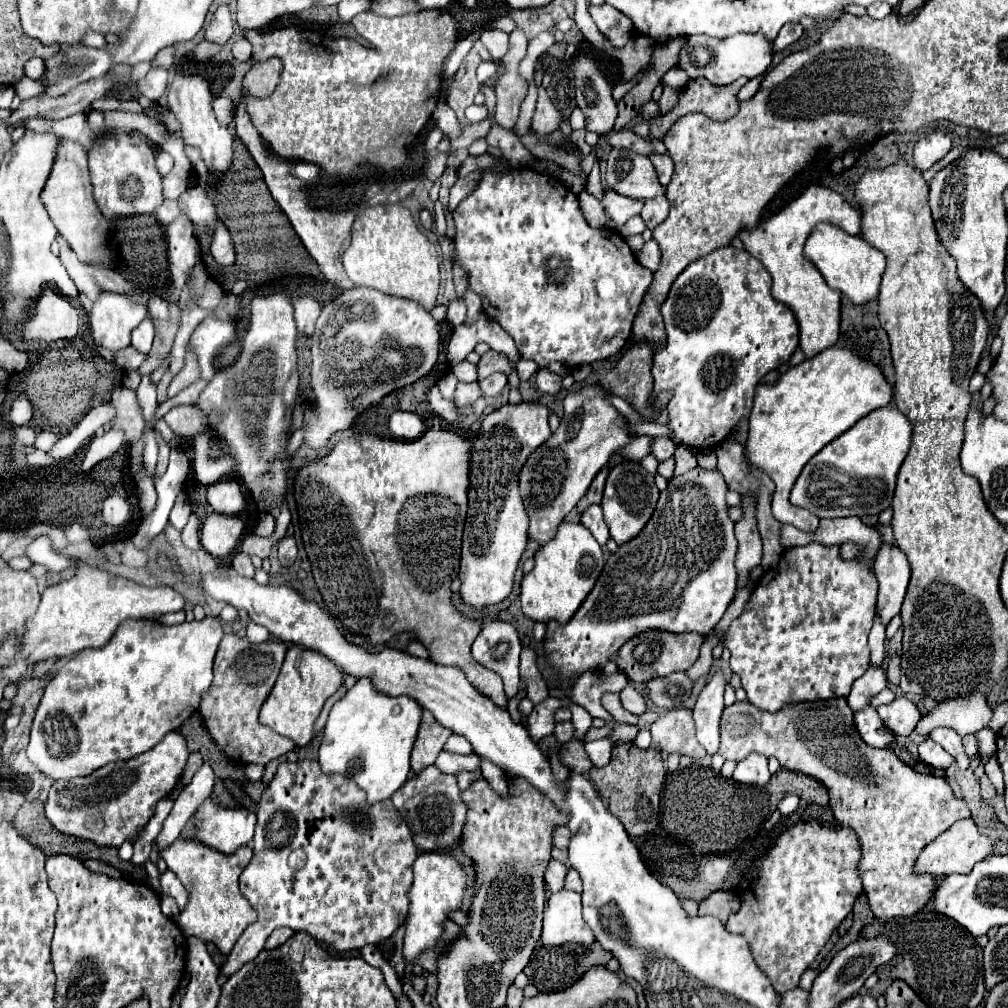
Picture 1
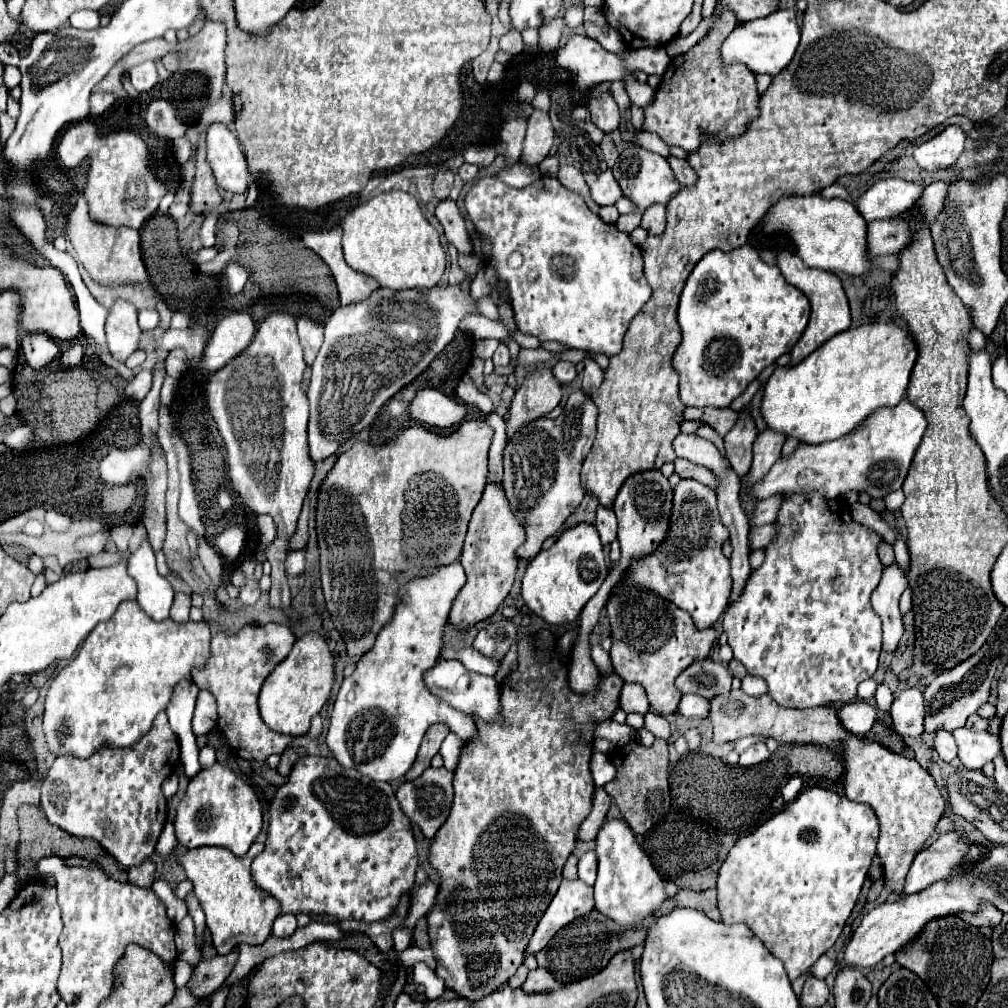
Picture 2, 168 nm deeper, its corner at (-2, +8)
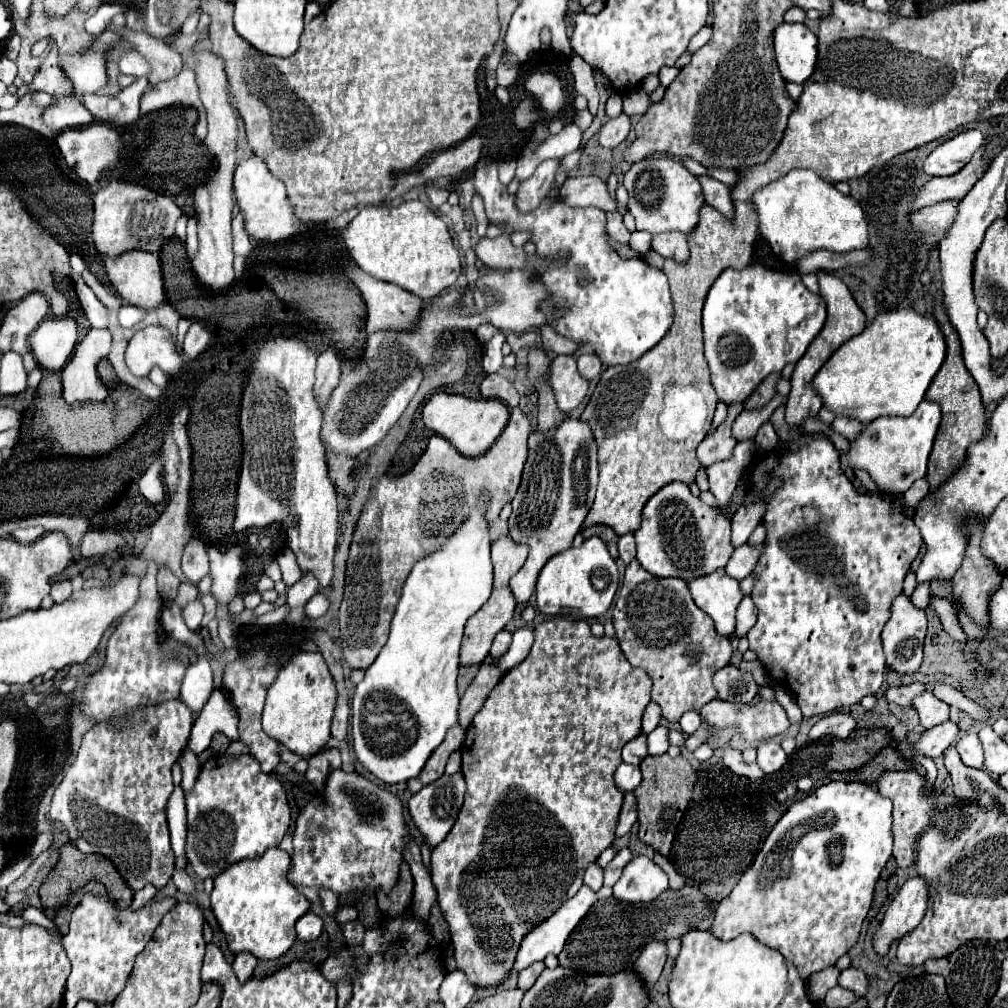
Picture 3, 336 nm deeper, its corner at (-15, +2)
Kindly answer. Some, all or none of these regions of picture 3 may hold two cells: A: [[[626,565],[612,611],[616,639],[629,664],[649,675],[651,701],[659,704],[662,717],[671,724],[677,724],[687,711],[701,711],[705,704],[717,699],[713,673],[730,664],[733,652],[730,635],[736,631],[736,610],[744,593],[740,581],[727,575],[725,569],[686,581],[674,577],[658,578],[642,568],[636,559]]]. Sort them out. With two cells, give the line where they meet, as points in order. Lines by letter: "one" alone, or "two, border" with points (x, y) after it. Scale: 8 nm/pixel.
A: two, border (687, 581), (686, 584), (692, 601), (710, 617), (719, 633), (729, 637)

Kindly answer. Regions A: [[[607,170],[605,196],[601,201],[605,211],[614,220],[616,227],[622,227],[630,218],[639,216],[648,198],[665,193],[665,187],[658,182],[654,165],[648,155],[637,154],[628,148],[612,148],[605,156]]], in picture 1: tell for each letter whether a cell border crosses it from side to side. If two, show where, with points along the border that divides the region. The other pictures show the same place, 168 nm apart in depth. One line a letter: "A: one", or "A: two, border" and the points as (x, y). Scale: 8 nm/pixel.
A: two, border (608, 188), (621, 195), (644, 201)

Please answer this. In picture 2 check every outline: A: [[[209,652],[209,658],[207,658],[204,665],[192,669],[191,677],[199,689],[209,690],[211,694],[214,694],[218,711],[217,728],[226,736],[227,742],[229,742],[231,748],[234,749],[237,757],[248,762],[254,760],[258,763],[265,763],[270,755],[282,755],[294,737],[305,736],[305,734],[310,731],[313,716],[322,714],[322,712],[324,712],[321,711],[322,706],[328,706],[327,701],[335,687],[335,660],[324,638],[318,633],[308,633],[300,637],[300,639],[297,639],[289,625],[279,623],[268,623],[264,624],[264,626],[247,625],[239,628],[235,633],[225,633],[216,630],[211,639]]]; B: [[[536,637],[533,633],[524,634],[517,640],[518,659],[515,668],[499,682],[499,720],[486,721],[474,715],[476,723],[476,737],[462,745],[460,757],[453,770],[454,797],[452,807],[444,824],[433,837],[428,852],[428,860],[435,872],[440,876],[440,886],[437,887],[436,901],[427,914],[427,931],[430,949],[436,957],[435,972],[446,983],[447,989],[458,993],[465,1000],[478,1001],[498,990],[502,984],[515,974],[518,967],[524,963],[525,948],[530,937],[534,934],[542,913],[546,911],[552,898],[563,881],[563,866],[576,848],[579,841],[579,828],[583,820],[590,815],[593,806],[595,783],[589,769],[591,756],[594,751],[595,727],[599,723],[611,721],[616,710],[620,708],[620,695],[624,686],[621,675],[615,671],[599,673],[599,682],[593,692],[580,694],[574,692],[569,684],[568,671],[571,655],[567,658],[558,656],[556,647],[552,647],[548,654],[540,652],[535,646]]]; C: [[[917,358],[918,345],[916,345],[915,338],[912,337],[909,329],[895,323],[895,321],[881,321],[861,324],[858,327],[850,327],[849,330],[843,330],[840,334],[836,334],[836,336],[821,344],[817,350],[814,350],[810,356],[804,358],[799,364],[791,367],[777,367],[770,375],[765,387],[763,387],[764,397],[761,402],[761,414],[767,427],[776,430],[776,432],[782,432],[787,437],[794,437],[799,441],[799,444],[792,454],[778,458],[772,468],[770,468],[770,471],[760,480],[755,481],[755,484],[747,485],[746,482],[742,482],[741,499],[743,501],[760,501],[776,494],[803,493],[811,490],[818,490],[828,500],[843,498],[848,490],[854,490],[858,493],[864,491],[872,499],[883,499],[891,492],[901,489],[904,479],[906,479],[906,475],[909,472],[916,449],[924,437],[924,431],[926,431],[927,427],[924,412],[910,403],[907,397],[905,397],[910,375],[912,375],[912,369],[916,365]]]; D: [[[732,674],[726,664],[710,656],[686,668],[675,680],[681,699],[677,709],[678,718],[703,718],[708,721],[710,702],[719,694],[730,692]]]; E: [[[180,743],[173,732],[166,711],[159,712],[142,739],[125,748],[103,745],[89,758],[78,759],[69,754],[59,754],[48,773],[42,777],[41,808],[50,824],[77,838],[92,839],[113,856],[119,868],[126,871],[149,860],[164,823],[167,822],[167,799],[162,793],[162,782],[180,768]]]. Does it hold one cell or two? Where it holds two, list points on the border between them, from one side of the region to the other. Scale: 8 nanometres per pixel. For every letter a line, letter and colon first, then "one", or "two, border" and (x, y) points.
A: two, border (296, 638), (289, 651), (263, 680), (257, 696), (263, 722), (269, 728), (293, 737)
B: one
C: two, border (904, 397), (892, 407), (876, 409), (860, 424), (840, 437), (819, 443), (799, 442)
D: two, border (681, 695), (693, 693), (710, 699)
E: one

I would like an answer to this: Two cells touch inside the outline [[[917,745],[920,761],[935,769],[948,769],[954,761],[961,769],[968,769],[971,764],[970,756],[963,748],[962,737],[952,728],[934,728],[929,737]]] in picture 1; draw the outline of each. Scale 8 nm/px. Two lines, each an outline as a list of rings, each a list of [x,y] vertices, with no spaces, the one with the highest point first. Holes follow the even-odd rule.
[[[939,727],[931,730],[929,738],[940,744],[946,752],[955,758],[959,768],[968,769],[971,764],[970,756],[964,751],[962,737],[952,728]]]
[[[929,737],[917,745],[920,761],[924,761],[925,764],[929,764],[935,769],[948,769],[955,761],[955,758],[948,754],[945,748]]]

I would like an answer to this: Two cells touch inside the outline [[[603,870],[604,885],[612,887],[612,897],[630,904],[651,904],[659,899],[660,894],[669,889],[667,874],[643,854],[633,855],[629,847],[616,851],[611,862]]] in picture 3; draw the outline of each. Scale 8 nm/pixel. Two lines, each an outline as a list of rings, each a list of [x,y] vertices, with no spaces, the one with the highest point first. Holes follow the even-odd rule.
[[[629,847],[616,851],[616,854],[613,856],[611,862],[602,869],[605,886],[613,887],[615,885],[623,873],[623,869],[625,869],[627,863],[632,860],[633,856],[634,855],[630,851]]]
[[[643,854],[633,856],[612,887],[612,897],[630,904],[651,904],[669,889],[667,874]]]

